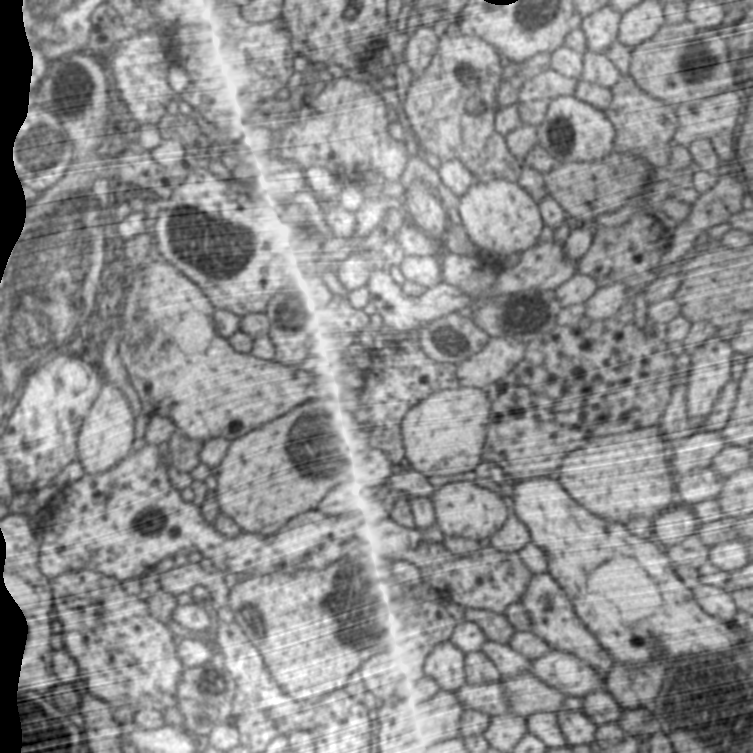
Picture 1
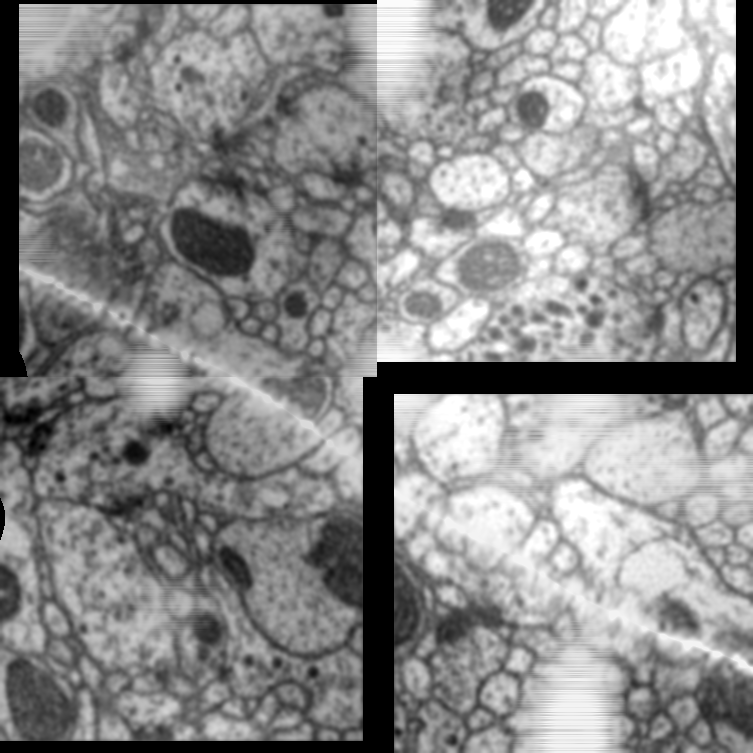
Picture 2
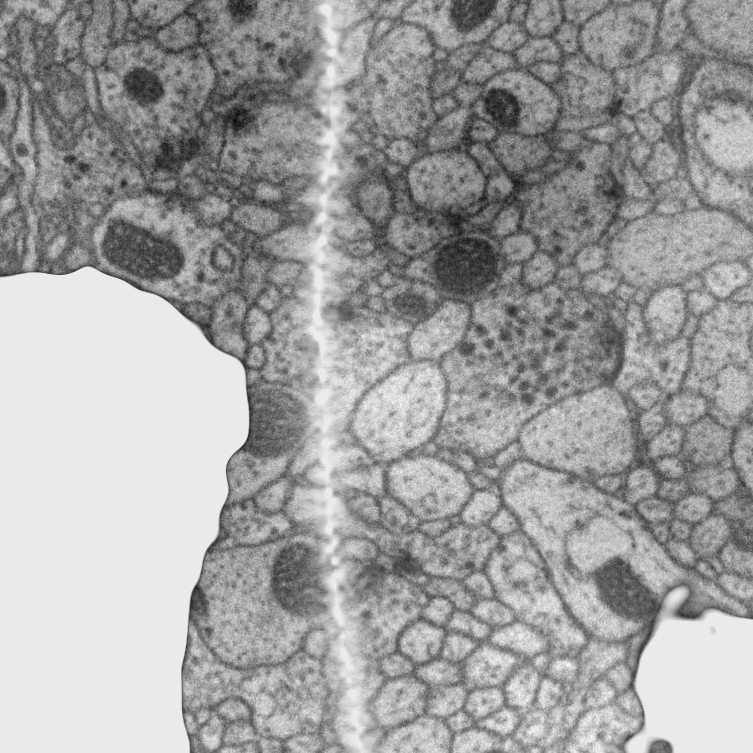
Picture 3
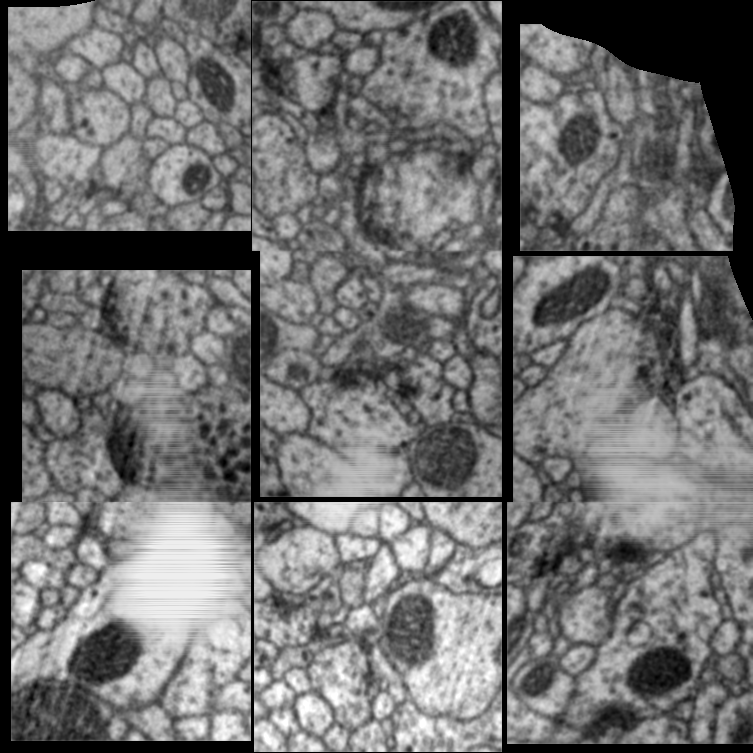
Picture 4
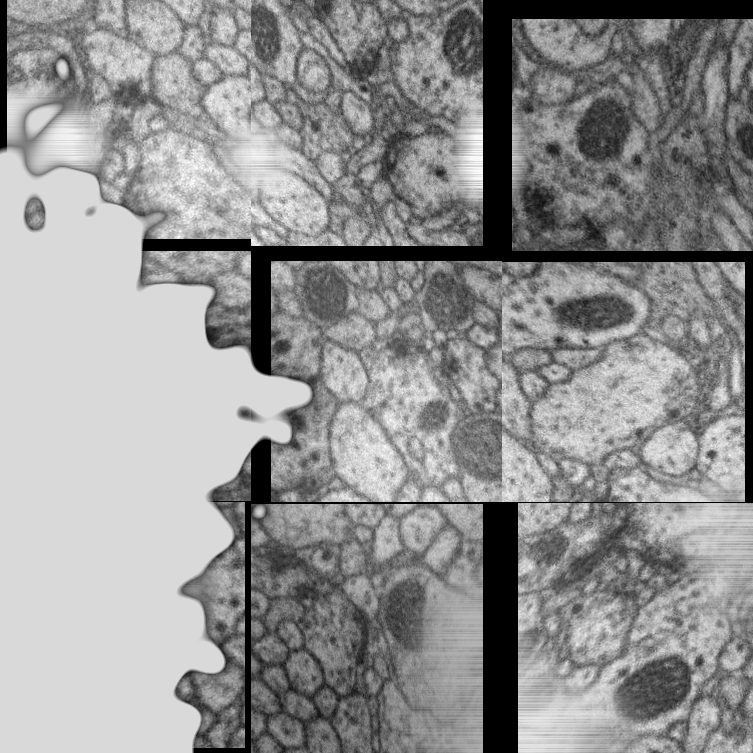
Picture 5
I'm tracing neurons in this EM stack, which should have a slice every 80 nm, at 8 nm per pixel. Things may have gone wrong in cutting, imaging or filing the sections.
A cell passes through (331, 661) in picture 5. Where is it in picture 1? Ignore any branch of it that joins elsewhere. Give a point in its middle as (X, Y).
(411, 632)

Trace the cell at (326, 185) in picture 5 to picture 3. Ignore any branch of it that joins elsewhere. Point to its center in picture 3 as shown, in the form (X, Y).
(451, 130)

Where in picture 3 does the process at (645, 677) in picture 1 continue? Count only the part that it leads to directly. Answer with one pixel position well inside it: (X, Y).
(597, 658)

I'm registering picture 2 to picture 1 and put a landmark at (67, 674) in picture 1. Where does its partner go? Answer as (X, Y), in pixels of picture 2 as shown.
(66, 633)

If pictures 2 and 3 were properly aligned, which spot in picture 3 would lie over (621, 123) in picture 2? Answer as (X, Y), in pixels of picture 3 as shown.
(598, 127)

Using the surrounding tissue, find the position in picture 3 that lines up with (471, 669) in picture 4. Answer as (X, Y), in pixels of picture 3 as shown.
(229, 618)

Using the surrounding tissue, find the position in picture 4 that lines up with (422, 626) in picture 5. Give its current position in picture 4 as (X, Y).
(433, 634)

